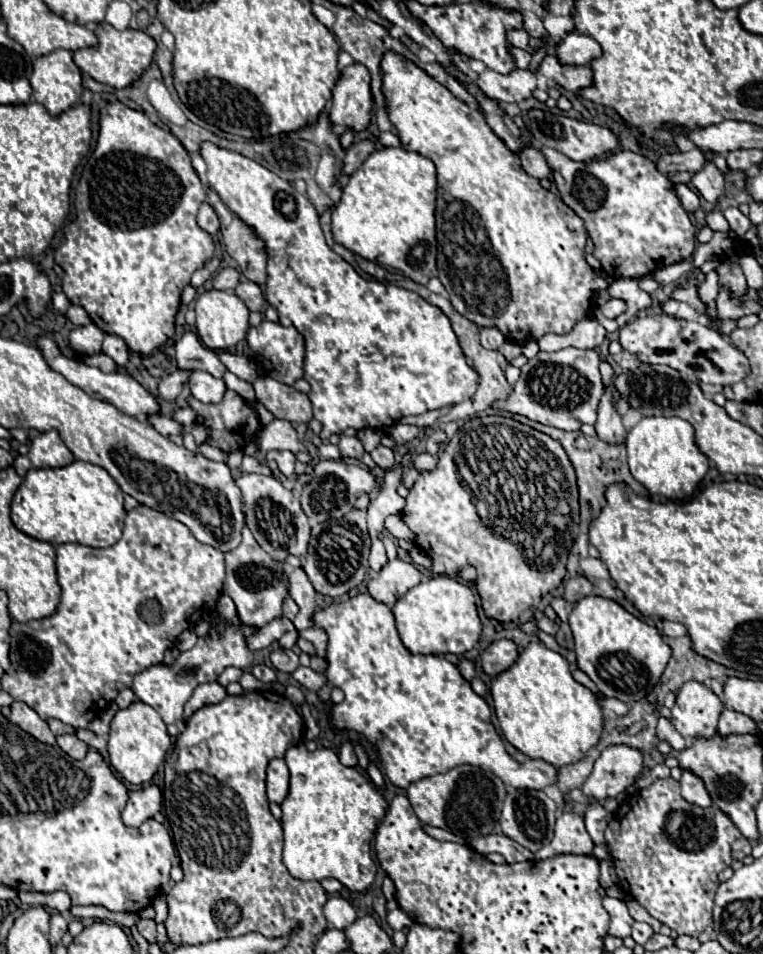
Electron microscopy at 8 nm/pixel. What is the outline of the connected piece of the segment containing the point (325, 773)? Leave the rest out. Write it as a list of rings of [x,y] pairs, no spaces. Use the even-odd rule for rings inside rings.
[[[296,745],[284,759],[290,769],[290,791],[280,805],[286,869],[296,879],[332,877],[350,891],[366,891],[376,877],[370,841],[388,807],[384,795],[358,767],[342,765],[332,749],[306,751]]]

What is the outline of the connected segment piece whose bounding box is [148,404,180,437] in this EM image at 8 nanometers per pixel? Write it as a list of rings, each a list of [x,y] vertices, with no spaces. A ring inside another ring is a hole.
[[[168,405],[169,409],[160,409],[162,415],[160,415],[160,413],[152,413],[152,415],[148,415],[148,421],[150,421],[150,423],[156,427],[156,431],[162,433],[164,437],[168,437],[168,435],[180,435],[180,425],[178,425],[176,421],[170,419],[172,418],[172,413],[176,406]]]

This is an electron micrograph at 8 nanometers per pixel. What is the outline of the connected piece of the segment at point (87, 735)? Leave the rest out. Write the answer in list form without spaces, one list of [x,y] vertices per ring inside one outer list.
[[[76,729],[76,735],[78,735],[90,749],[96,749],[96,751],[104,751],[106,745],[108,745],[106,737],[98,737],[98,735],[94,735],[92,731],[88,731],[88,729]]]

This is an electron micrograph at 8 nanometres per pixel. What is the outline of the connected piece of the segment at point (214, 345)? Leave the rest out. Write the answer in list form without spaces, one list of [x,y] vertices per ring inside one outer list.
[[[206,291],[196,299],[196,329],[210,349],[230,349],[250,329],[248,307],[232,291]]]

